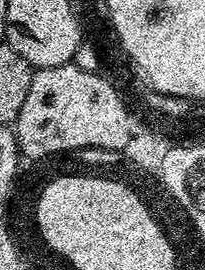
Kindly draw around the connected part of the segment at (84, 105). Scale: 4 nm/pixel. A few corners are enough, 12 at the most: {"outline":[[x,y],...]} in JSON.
{"outline":[[73,63],[35,69],[16,122],[31,154],[122,151],[118,89]]}

